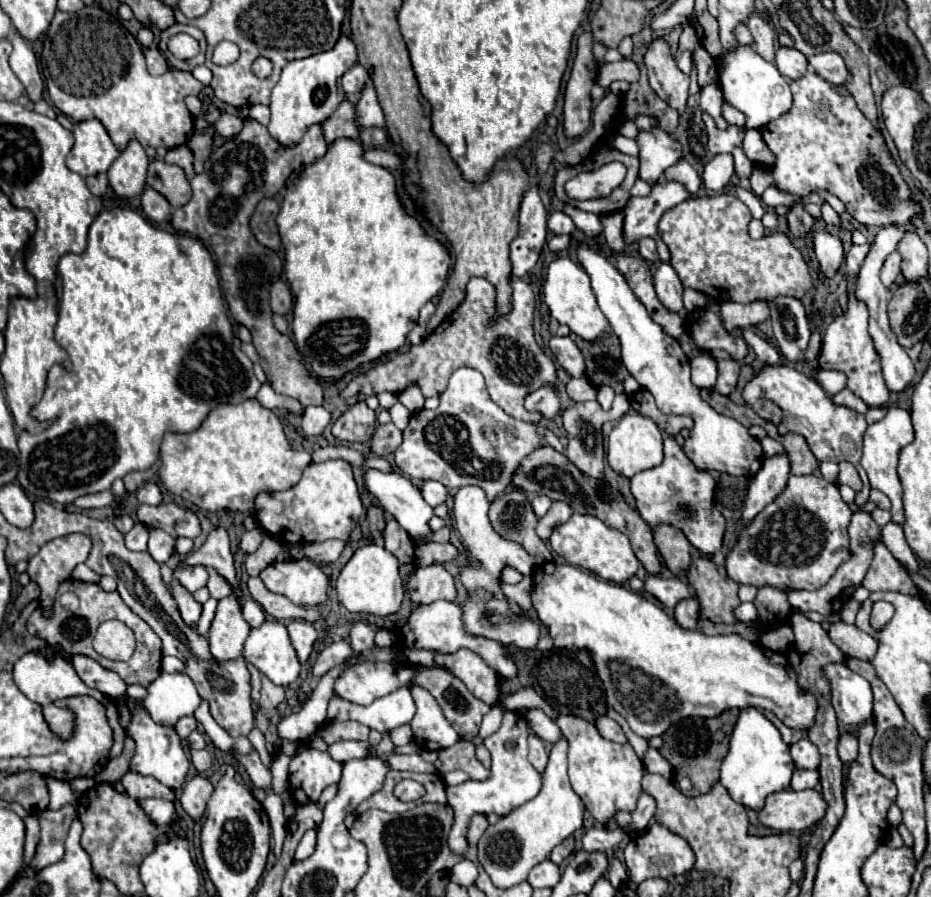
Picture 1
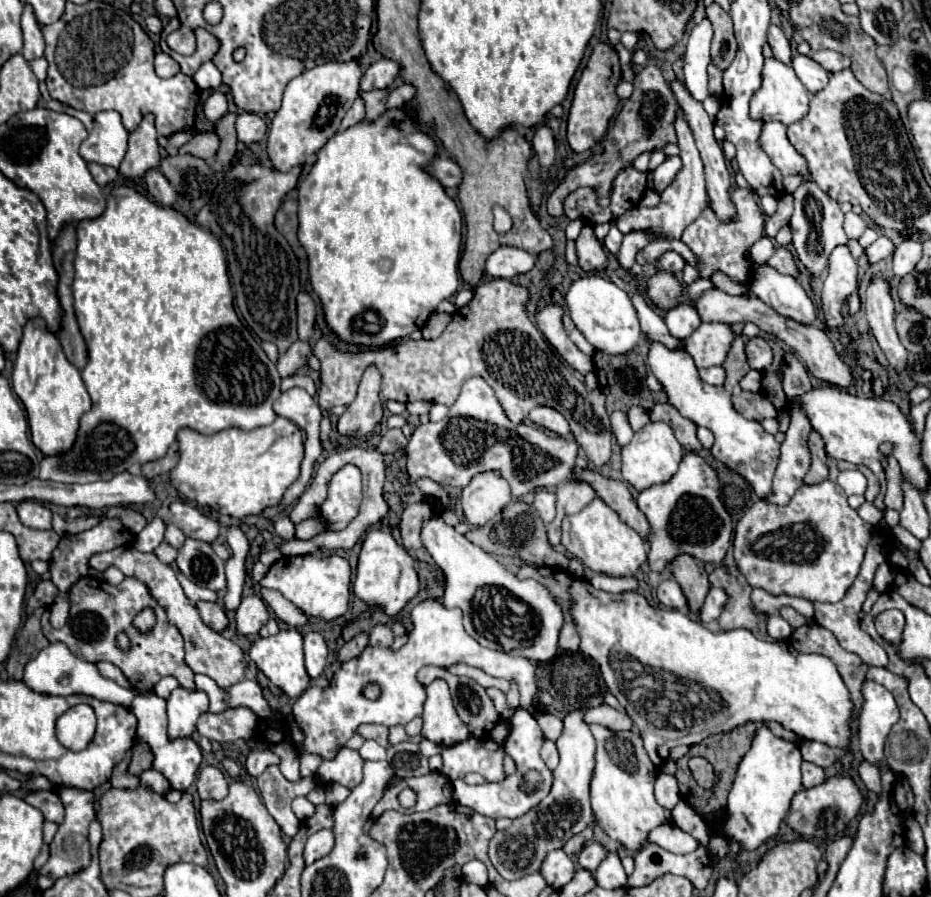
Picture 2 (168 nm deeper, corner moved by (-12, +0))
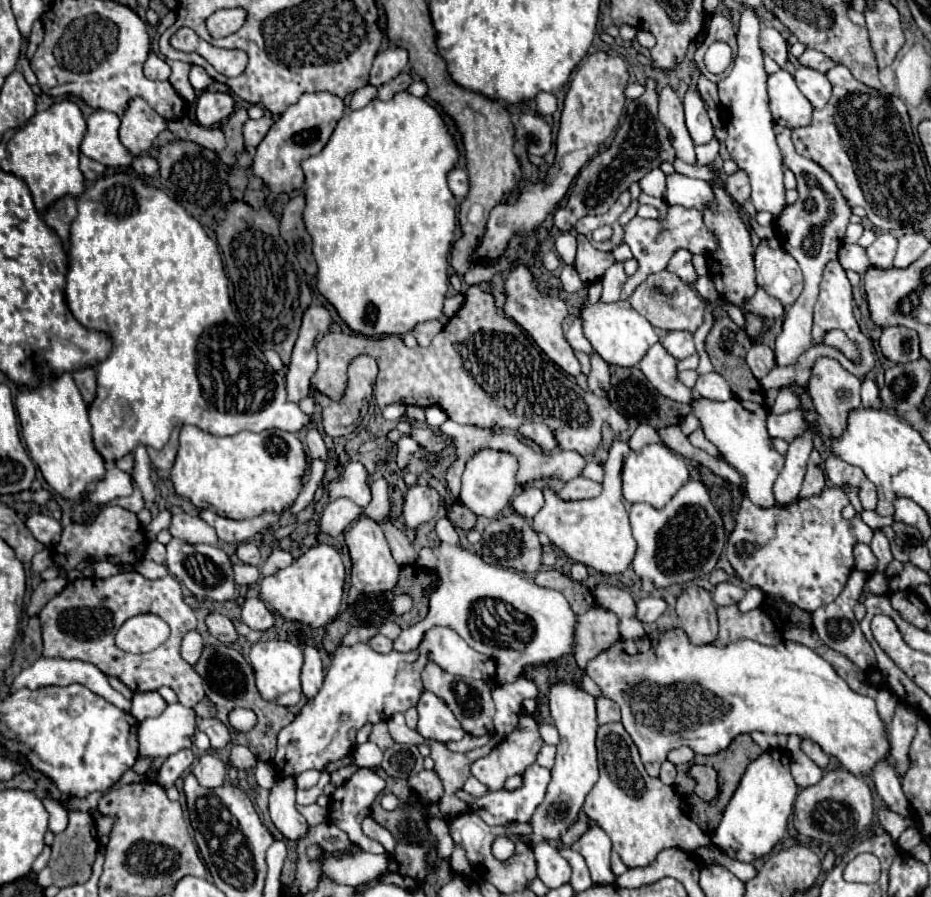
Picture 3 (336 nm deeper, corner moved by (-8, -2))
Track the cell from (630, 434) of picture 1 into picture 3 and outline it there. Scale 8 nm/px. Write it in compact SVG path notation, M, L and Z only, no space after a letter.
M646 445L640 451L628 453L622 467L622 491L630 503L650 503L652 507L664 507L688 477L688 467L680 455L670 451L666 445Z

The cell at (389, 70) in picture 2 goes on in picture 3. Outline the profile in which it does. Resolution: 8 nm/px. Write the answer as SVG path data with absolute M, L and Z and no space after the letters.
M386 49L376 55L372 71L370 71L370 85L380 87L400 75L408 65L406 49Z

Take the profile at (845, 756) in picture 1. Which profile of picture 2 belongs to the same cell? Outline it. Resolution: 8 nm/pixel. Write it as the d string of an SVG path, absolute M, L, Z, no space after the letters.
M864 761L864 763L860 763L860 769L858 769L858 773L860 773L860 779L864 781L864 785L874 793L874 795L882 795L882 781L880 781L880 771L878 771L878 767L876 765L870 765L868 761Z

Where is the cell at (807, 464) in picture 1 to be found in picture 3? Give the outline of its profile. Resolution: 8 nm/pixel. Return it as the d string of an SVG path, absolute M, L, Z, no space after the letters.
M812 449L810 459L808 459L808 471L800 489L800 497L810 497L810 495L818 495L824 489L824 469L822 469L822 459L820 453L816 449Z

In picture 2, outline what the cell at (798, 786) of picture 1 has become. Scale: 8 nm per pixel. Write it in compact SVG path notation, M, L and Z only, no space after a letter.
M802 763L802 785L806 789L820 785L824 779L826 779L826 775L824 775L822 767L818 767L814 763Z

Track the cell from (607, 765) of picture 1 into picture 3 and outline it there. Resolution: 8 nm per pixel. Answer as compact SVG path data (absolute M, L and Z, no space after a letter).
M622 723L598 727L598 763L600 779L586 795L584 813L612 839L612 849L618 851L628 867L642 867L654 861L654 855L666 847L678 847L692 853L696 847L712 845L710 837L680 809L680 797L674 787L662 785L660 779L644 771L638 749Z

